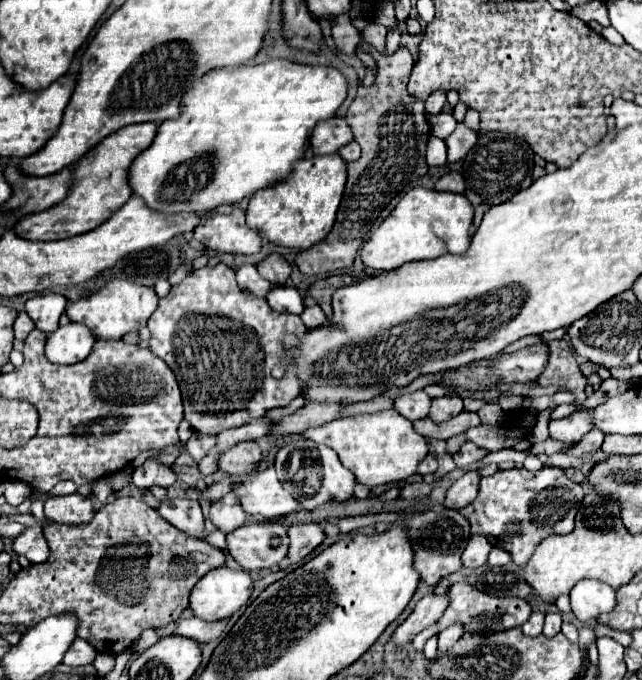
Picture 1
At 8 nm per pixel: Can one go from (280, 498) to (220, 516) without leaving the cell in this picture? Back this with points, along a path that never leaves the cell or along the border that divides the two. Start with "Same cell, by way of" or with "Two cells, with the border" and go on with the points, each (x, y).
Two cells, with the border (242, 480), (242, 484), (237, 490), (237, 496), (249, 520)

